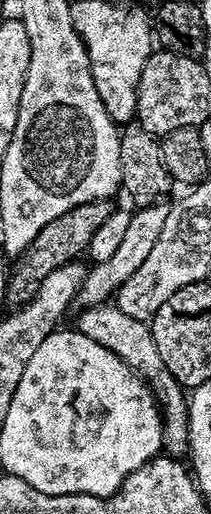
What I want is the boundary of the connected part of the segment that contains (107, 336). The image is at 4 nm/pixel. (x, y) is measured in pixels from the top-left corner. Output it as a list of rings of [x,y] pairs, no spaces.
[[[105,303],[79,310],[80,318],[74,321],[75,328],[80,330],[86,339],[94,339],[94,343],[102,343],[106,351],[114,351],[126,367],[135,371],[136,376],[148,383],[149,389],[156,396],[160,406],[160,415],[164,419],[164,448],[167,456],[177,459],[188,453],[188,397],[185,390],[170,375],[166,363],[162,363],[162,355],[158,355],[158,343],[152,338],[152,326],[147,321],[133,319],[126,315],[114,303]]]

